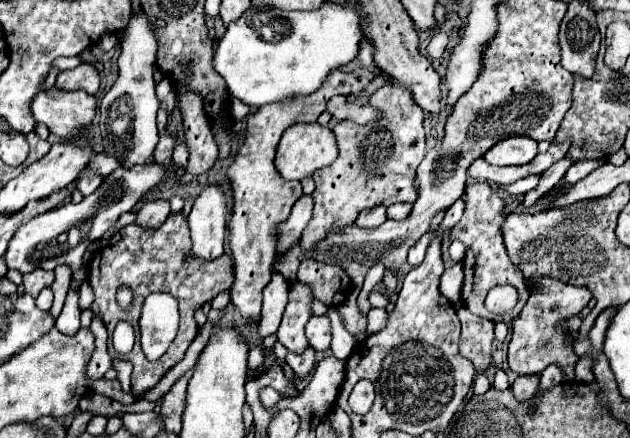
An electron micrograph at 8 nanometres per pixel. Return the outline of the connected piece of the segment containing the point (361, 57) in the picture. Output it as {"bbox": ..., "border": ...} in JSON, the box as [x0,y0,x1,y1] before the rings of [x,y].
{"bbox":[343,37,379,75],"border":[[[365,37],[359,43],[359,53],[357,53],[355,61],[343,65],[343,71],[353,71],[353,69],[359,69],[359,67],[367,67],[367,69],[375,71],[375,75],[379,75],[379,69],[375,67],[375,61],[373,61],[373,45]]]}

